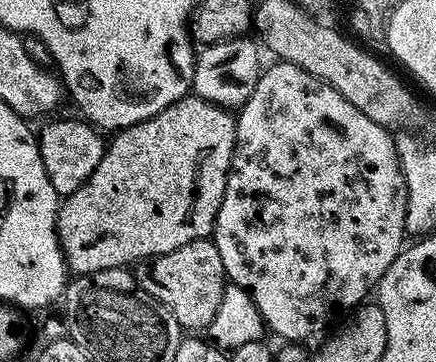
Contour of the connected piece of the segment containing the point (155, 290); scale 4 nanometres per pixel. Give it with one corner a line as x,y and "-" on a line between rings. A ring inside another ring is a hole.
213,238
197,239
188,245
180,245
180,249
172,249
172,253
143,259
133,268
132,274
144,293
166,306
183,329
190,330
191,327
194,333
201,332
198,331
201,327
202,330
209,328
220,305
220,297
228,286
224,261
220,261

